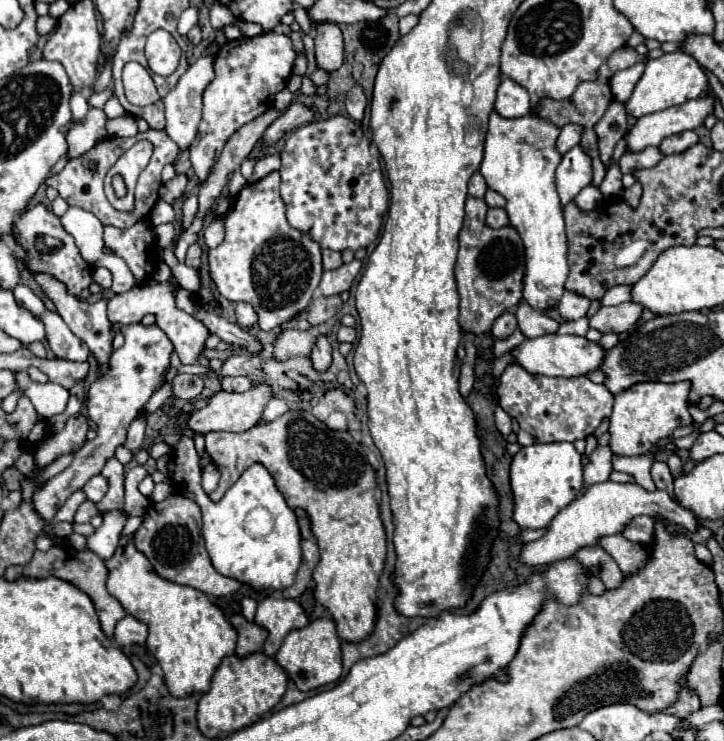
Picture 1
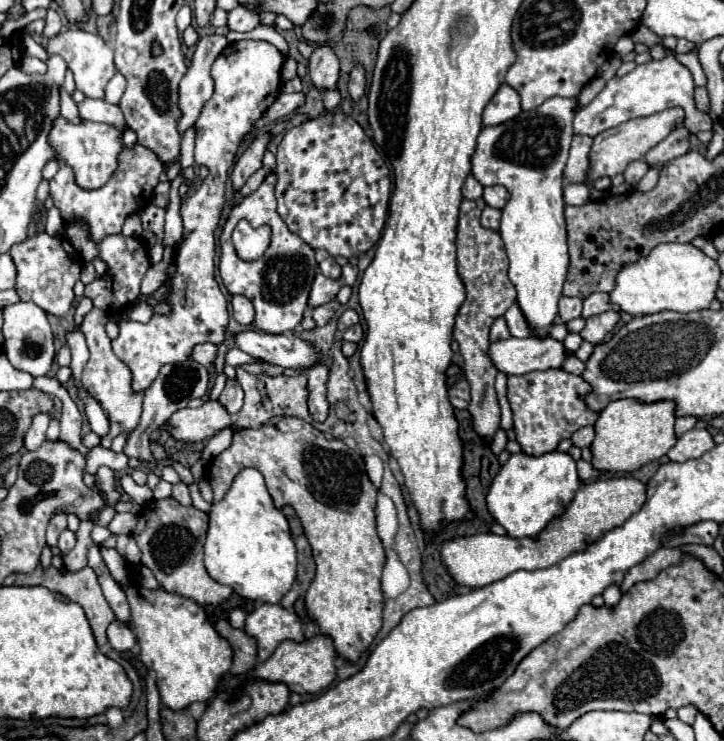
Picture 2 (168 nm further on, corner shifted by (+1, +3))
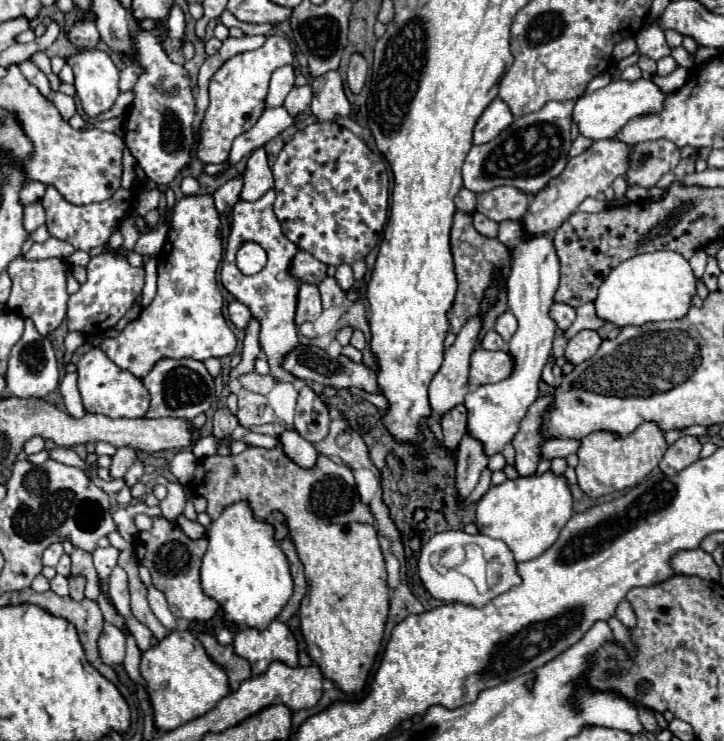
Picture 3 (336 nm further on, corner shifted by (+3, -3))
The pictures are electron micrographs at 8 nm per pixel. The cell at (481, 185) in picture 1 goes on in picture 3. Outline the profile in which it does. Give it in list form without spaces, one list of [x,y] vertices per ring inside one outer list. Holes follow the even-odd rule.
[[[463,187],[463,189],[457,193],[457,197],[455,197],[455,205],[457,205],[457,209],[463,211],[463,213],[473,213],[473,211],[475,211],[475,193]]]

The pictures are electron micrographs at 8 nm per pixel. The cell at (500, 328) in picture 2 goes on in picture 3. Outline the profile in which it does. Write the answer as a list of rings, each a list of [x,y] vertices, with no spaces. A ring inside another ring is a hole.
[[[491,329],[491,331],[487,331],[481,347],[483,347],[483,349],[489,349],[489,351],[499,351],[499,349],[507,349],[507,343],[499,337],[499,333],[495,333],[495,331]]]

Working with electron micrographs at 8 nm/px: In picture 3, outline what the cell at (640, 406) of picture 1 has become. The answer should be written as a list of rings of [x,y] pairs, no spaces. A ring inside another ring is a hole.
[[[653,421],[639,425],[627,437],[619,437],[611,431],[595,431],[581,439],[579,447],[579,465],[575,467],[579,487],[589,497],[601,497],[613,491],[621,491],[627,487],[635,487],[641,479],[645,479],[663,459],[665,451],[669,449],[665,441],[665,433]]]

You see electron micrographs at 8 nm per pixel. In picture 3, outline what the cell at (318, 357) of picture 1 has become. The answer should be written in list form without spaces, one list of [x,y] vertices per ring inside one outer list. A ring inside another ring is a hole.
[[[303,387],[297,397],[297,409],[295,409],[295,429],[311,443],[317,443],[327,437],[329,431],[329,409],[323,403],[323,399],[311,389]]]

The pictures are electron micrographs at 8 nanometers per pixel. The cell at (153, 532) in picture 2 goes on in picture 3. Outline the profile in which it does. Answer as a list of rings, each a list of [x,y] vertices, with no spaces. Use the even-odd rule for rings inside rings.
[[[155,517],[153,527],[149,531],[141,531],[135,541],[135,553],[139,557],[139,563],[149,569],[155,587],[165,593],[169,609],[177,619],[209,621],[219,609],[219,603],[203,593],[199,581],[199,561],[203,559],[205,549],[205,537],[191,539],[181,531],[177,523],[167,521],[165,517]]]

